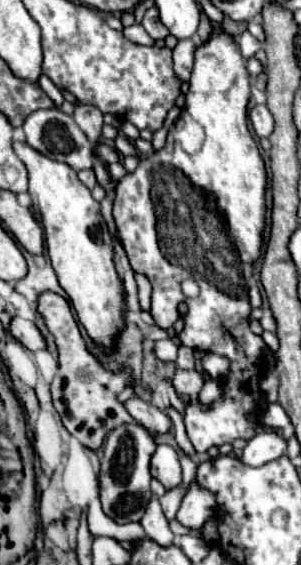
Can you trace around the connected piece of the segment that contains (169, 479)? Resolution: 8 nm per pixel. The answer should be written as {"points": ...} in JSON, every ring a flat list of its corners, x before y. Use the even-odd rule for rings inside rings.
{"points":[[158,445,152,455,152,477,158,479,166,489,178,487,182,483,182,471,178,463,178,455,170,445]]}

